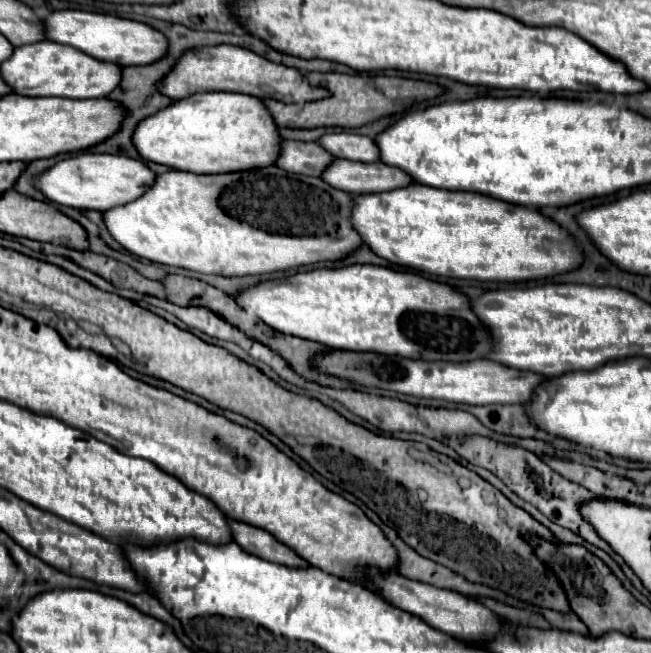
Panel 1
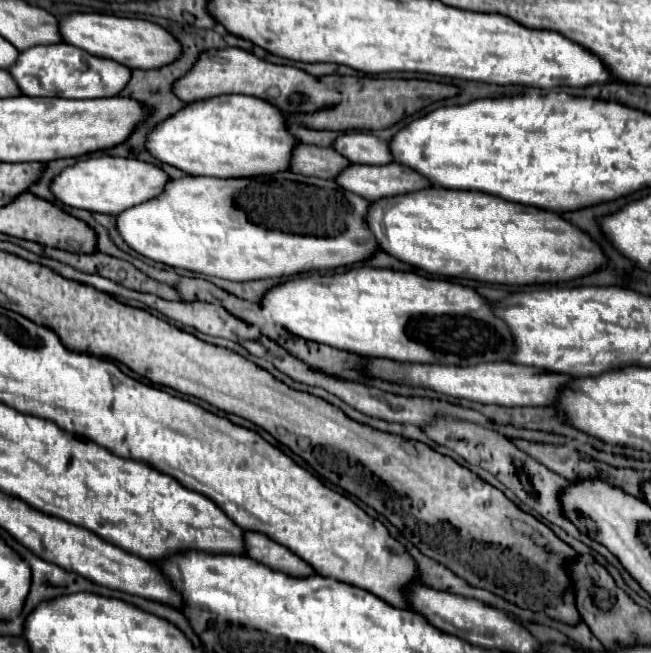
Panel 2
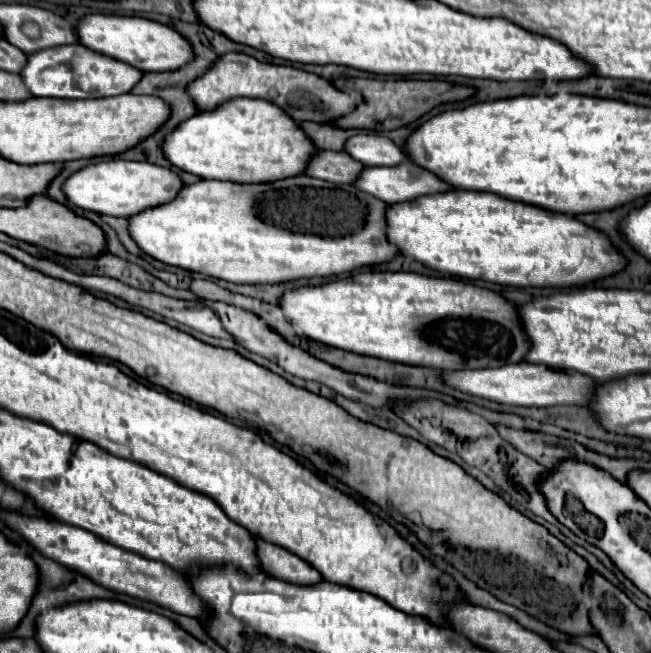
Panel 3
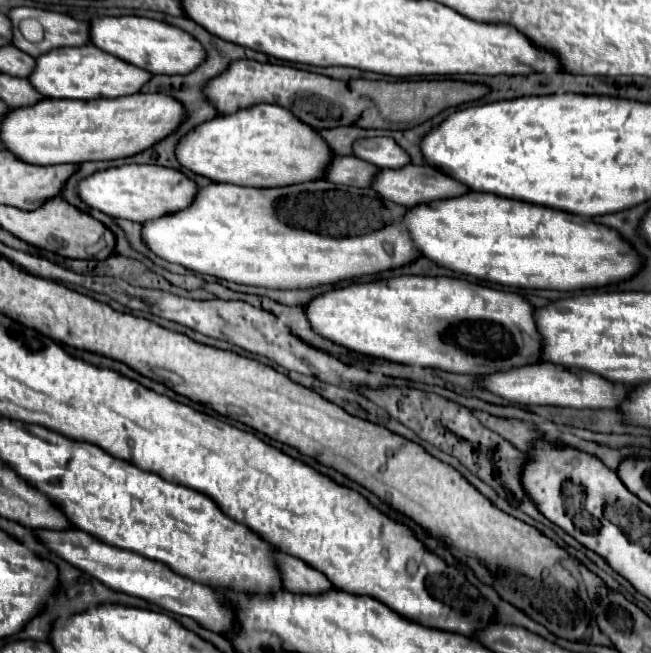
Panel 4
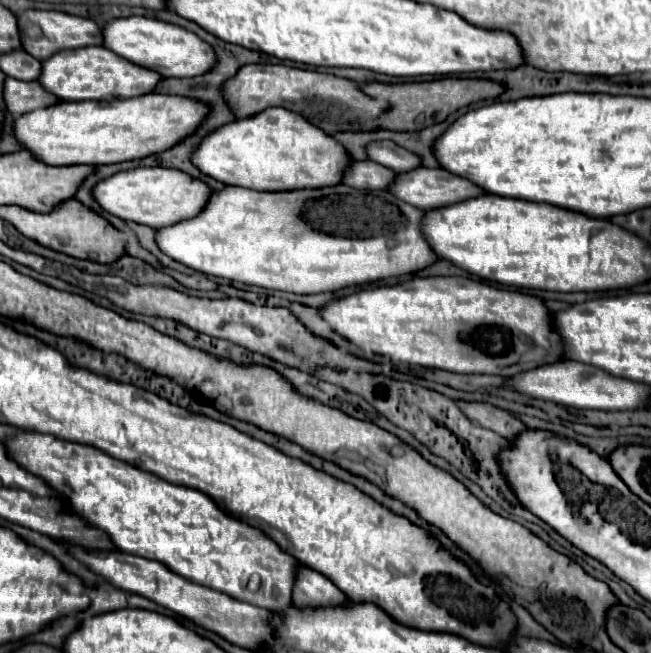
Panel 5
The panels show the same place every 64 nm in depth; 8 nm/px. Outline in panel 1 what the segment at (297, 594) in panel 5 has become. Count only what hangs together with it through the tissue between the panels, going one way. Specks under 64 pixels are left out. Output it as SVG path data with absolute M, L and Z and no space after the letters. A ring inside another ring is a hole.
M228 520L228 522L230 522L230 528L234 532L234 542L242 550L248 550L248 554L254 554L258 558L264 558L266 562L282 564L288 568L308 568L310 566L294 550L290 550L282 542L274 540L272 534L268 534L260 528L242 524L242 522L234 522L234 520Z

